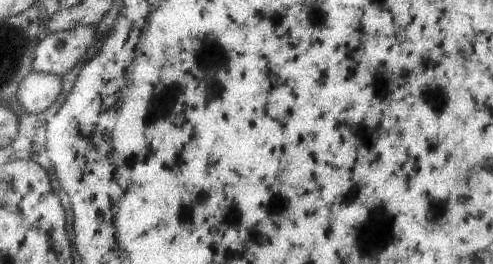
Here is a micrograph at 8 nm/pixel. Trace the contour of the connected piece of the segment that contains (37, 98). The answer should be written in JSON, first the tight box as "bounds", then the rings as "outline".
{"bounds":[17,71,61,114],"outline":[[[29,71],[17,86],[17,100],[21,104],[21,112],[39,114],[50,104],[61,90],[61,77],[51,73]]]}

